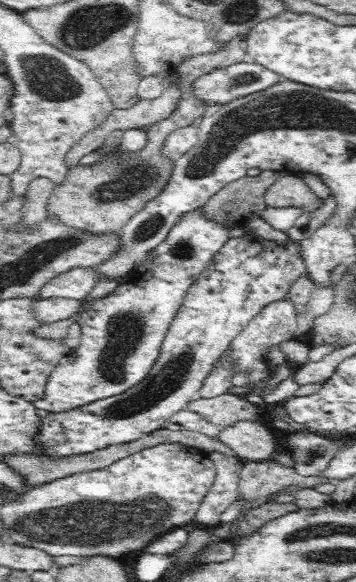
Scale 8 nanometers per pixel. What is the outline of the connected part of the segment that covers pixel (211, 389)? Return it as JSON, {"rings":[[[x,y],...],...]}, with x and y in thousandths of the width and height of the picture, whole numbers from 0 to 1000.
{"rings":[[[812,512],[758,519],[705,548],[705,553],[649,586],[646,598],[632,601],[615,619],[598,625],[593,639],[562,670],[562,682],[604,682],[649,672],[649,651],[674,637],[697,637],[699,656],[730,656],[747,649],[744,636],[756,624],[753,600],[787,593],[795,586],[831,582],[834,536]]]}

